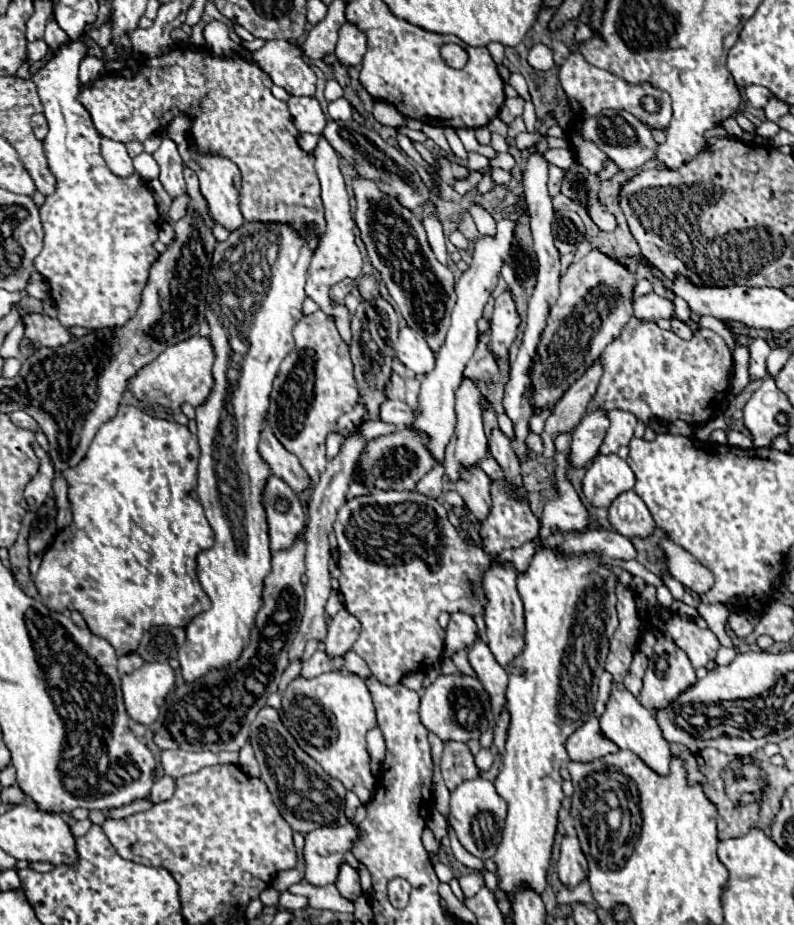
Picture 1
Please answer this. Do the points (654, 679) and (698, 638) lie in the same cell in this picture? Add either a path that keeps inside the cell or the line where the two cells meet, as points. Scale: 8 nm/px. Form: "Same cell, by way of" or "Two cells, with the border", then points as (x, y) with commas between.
Two cells, with the border (671, 615), (665, 623), (667, 633), (677, 644), (677, 647), (685, 651), (696, 670)

